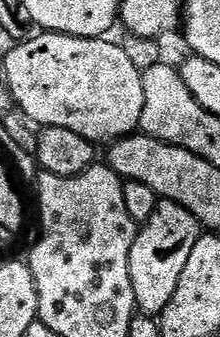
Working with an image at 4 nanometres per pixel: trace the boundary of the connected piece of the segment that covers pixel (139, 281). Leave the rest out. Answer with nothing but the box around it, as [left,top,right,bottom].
[131,200,203,317]

